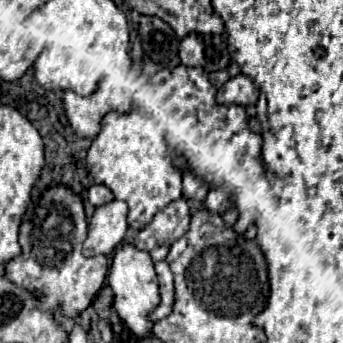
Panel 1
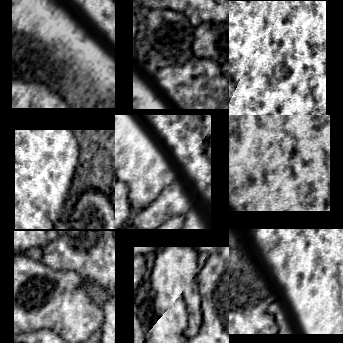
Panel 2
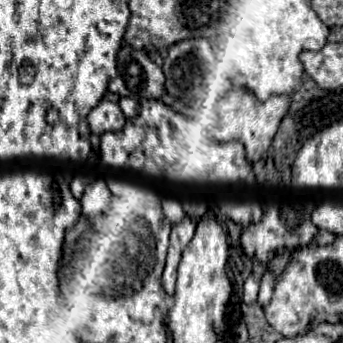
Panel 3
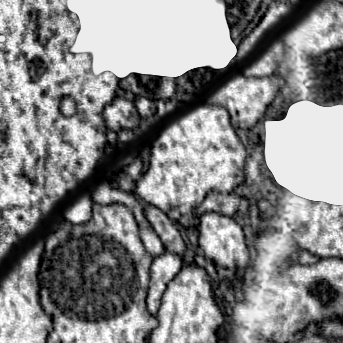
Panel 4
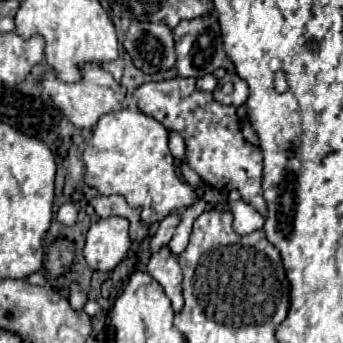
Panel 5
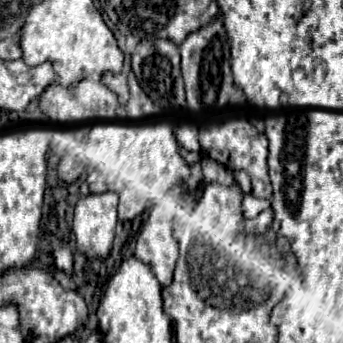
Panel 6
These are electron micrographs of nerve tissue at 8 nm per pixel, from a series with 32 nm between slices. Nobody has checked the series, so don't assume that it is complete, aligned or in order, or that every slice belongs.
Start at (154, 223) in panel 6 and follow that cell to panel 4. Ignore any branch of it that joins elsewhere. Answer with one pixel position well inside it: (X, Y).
(164, 268)

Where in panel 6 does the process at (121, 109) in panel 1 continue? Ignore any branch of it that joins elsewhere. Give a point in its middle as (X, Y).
(86, 110)

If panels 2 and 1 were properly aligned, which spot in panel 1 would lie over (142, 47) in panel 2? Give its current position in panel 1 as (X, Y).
(132, 55)

